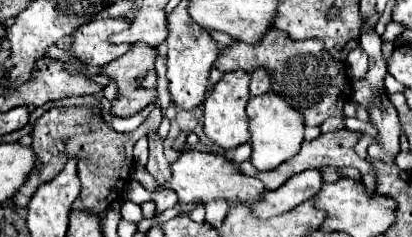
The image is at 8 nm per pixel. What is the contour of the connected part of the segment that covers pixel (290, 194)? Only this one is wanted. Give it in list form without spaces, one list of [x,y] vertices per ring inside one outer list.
[[[306,169],[294,177],[290,177],[280,189],[264,191],[256,201],[242,201],[250,209],[256,219],[270,219],[274,215],[286,213],[296,205],[308,201],[320,191],[322,185],[322,171],[320,169]]]

